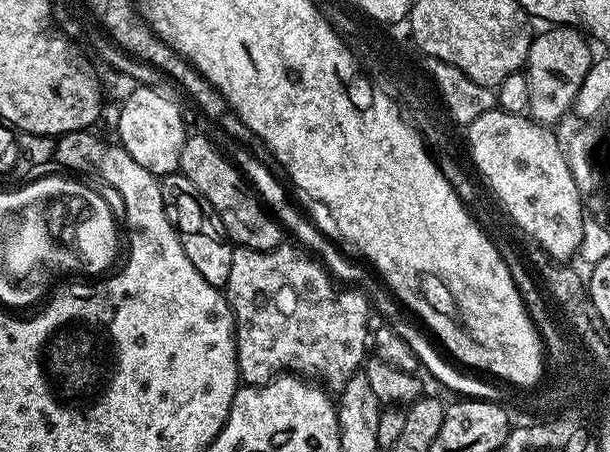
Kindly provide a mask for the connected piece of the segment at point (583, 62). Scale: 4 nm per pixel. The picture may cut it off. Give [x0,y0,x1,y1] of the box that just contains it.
[526,27,594,127]

